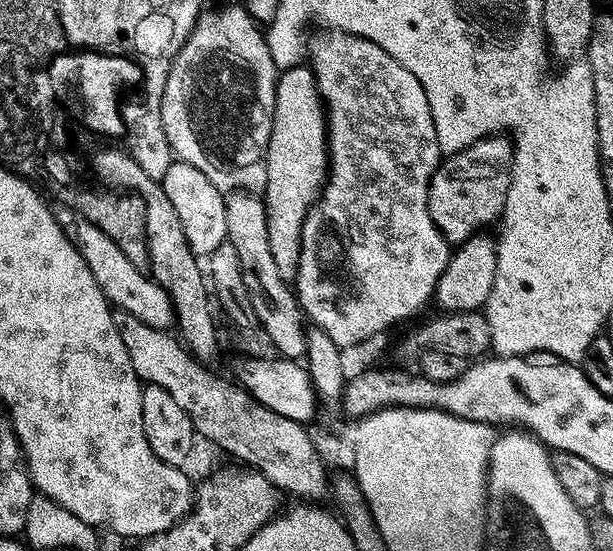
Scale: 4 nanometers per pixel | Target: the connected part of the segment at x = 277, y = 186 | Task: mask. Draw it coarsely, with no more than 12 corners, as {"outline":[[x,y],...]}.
{"outline":[[302,63],[277,78],[267,239],[297,276],[329,172],[325,106]]}

